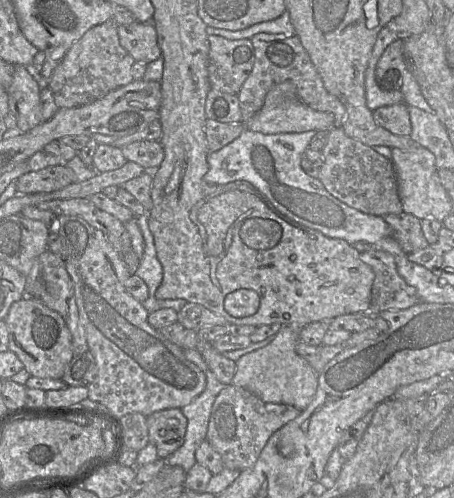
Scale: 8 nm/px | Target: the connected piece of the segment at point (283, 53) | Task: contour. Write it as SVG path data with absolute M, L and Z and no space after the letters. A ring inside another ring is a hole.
M262 32L254 35L251 40L255 50L255 63L250 75L237 94L242 113L242 123L246 123L262 108L267 93L275 85L290 81L295 85L297 95L304 104L320 112L332 113L335 118L334 126L342 126L346 116L345 106L336 96L326 90L321 76L296 34L287 37L285 34Z

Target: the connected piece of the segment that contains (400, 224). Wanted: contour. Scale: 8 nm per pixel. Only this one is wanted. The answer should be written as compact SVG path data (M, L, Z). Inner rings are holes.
M402 212L385 215L383 219L391 227L393 237L407 254L430 245L422 232L421 220L417 217Z

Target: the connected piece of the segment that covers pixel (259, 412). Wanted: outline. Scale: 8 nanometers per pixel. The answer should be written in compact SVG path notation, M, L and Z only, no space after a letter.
M227 385L213 403L206 439L220 454L225 468L242 471L257 461L272 434L301 412L291 405L264 402L242 387Z

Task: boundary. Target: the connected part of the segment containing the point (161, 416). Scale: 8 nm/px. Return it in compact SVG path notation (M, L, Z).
M169 408L147 416L149 442L157 448L158 457L167 459L185 441L188 419L179 408Z

